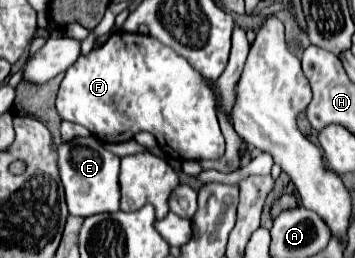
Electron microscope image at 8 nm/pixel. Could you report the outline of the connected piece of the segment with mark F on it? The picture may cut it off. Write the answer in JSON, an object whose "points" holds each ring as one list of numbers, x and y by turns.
{"points":[[114,32,100,48,80,56,60,84,56,110,62,120,88,128,100,142,126,142,144,130,150,132,160,150,174,160,216,160,224,154,224,136,216,118,212,86,188,64,186,58,148,34]]}

